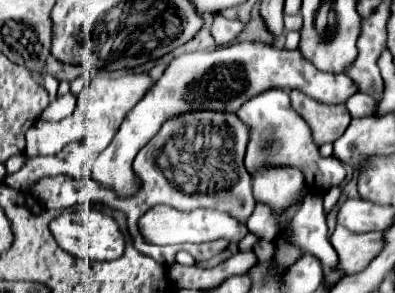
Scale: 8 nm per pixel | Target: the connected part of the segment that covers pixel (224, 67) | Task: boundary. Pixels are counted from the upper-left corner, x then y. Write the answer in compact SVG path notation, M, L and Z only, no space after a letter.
M236 42L212 52L190 52L174 58L164 70L162 78L144 94L144 98L128 112L114 140L106 150L100 152L96 160L96 172L92 178L116 192L122 198L130 198L140 190L140 178L132 170L136 154L148 144L152 136L160 130L162 122L188 110L222 110L236 112L240 104L268 88L298 88L300 92L316 98L324 104L346 102L358 92L356 82L348 74L328 74L312 66L298 50L280 50L262 42Z

